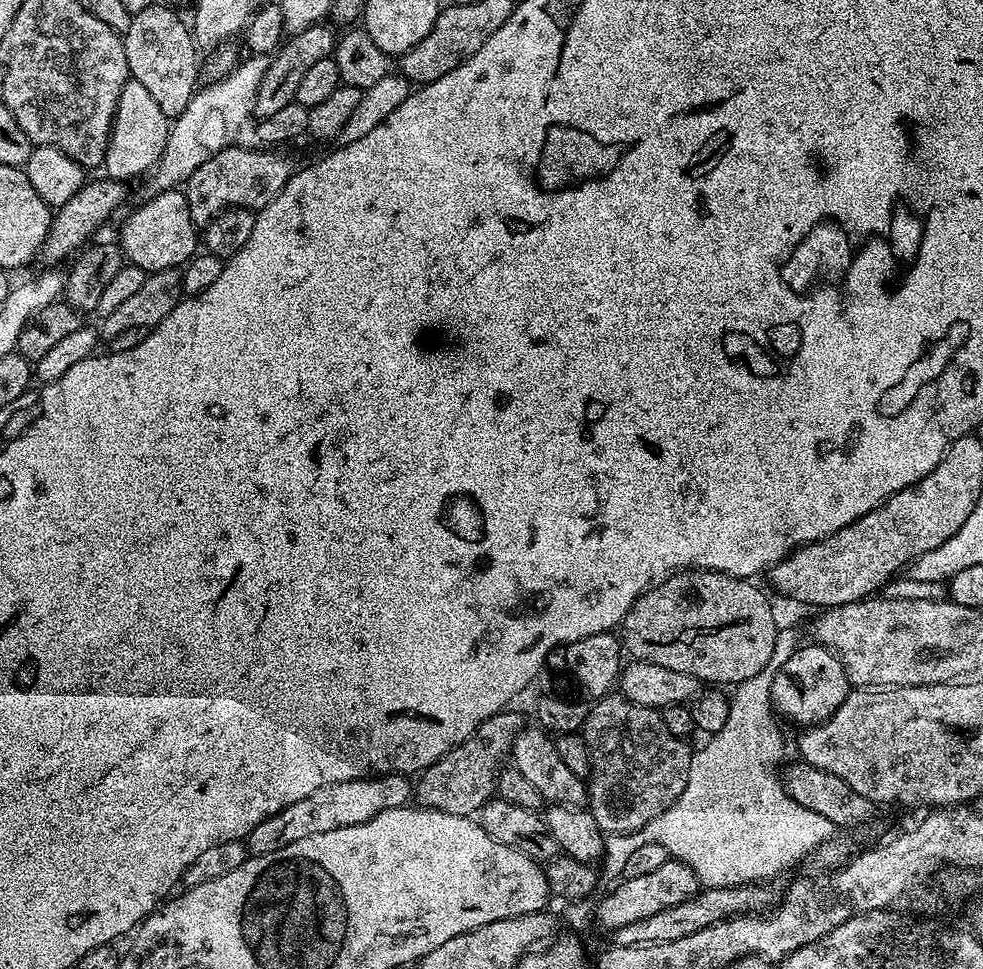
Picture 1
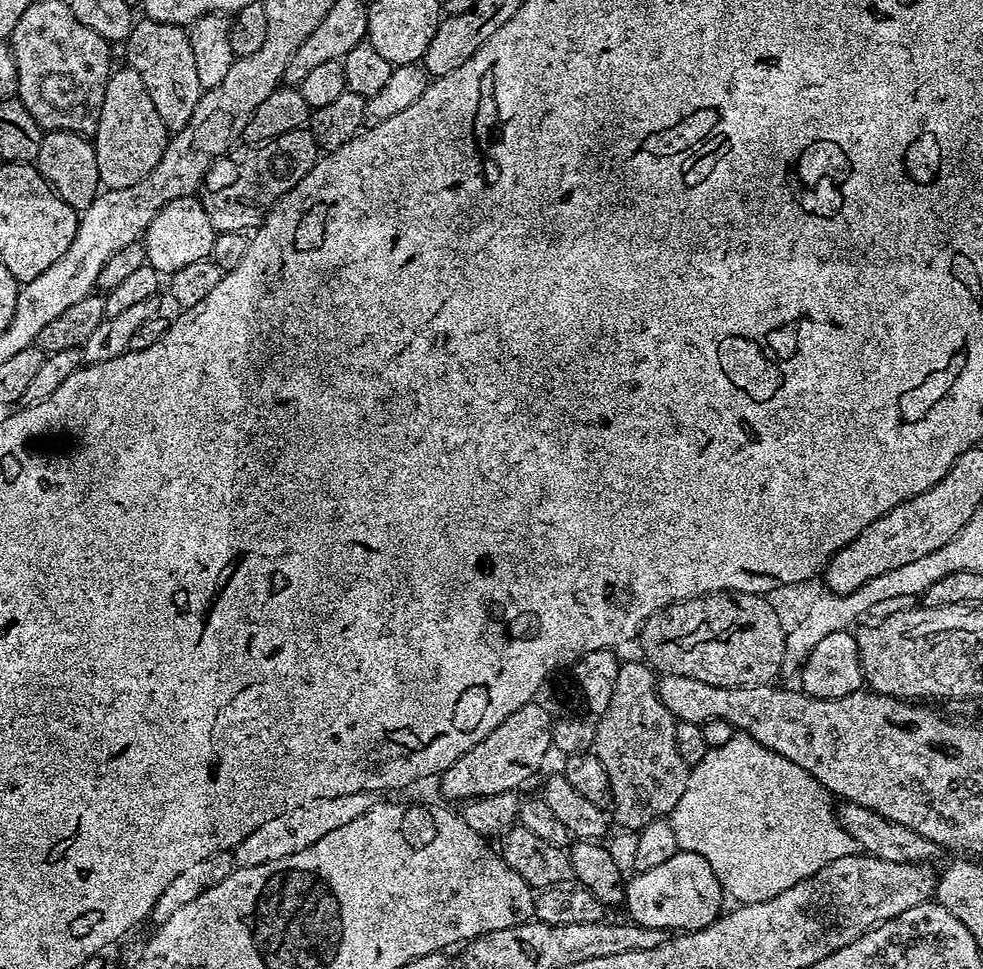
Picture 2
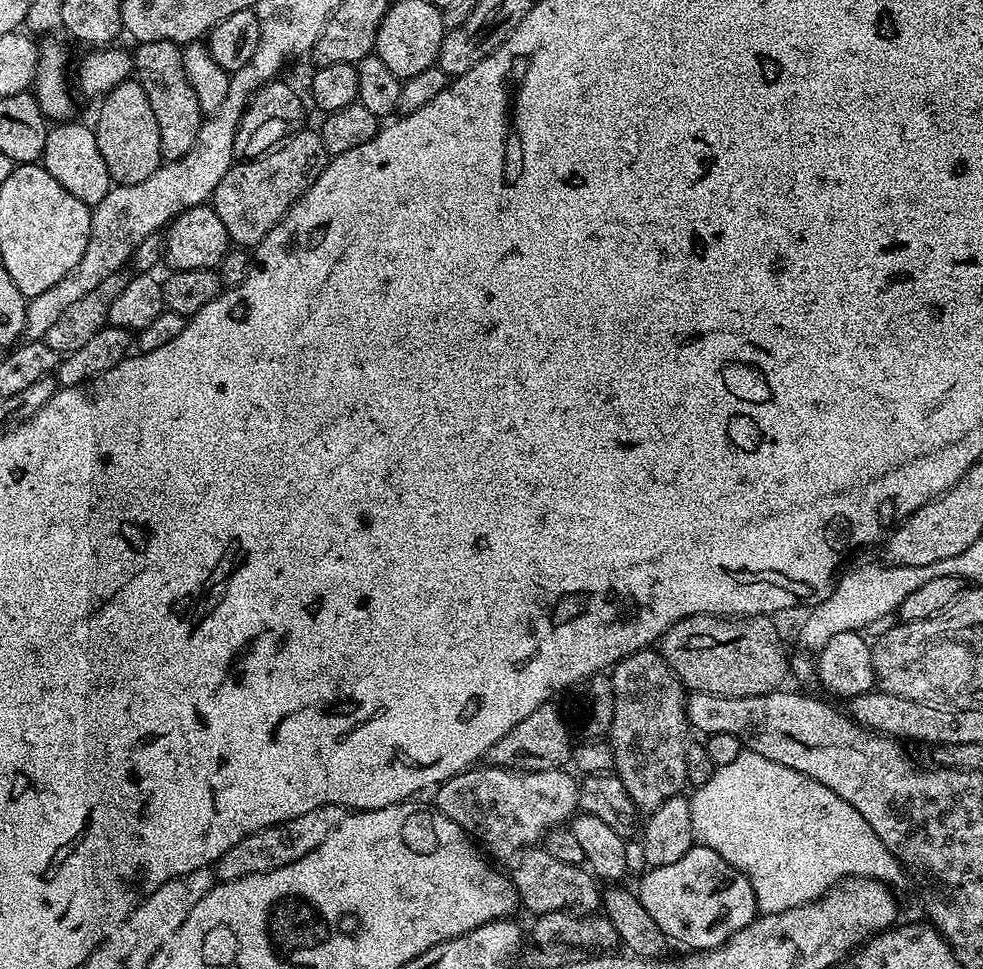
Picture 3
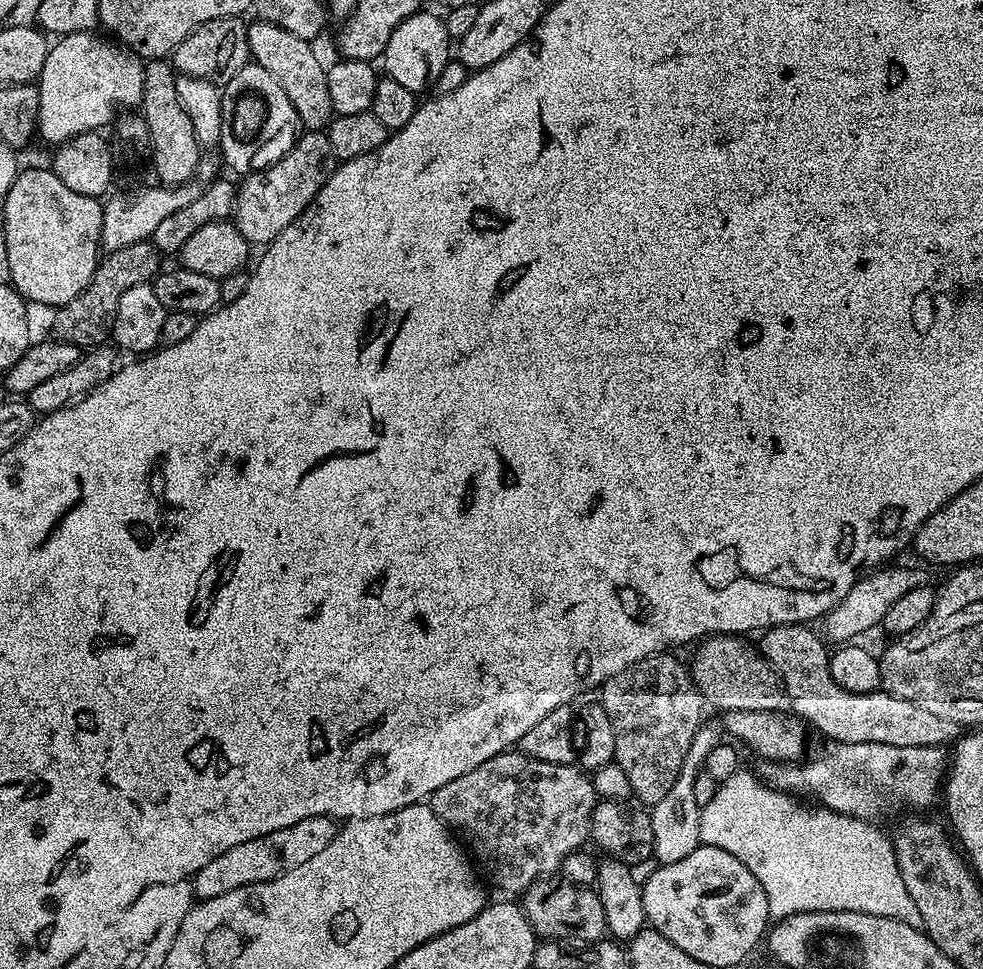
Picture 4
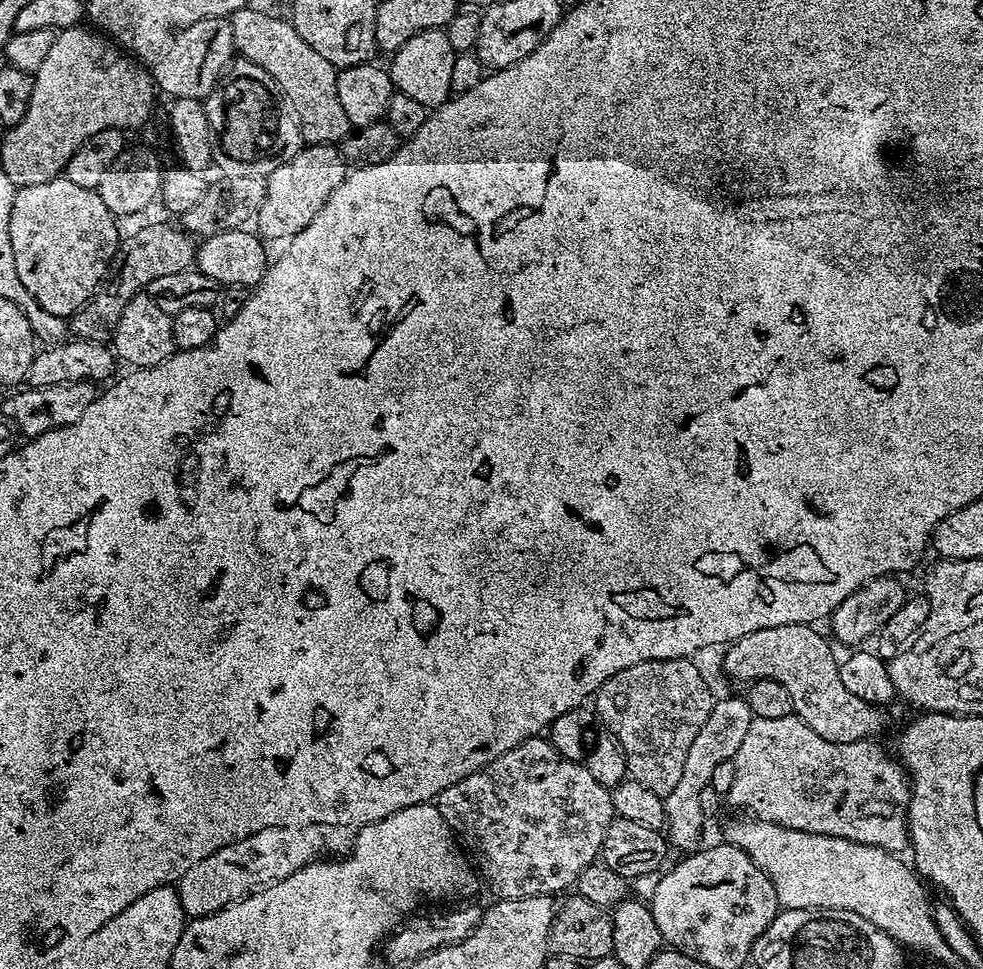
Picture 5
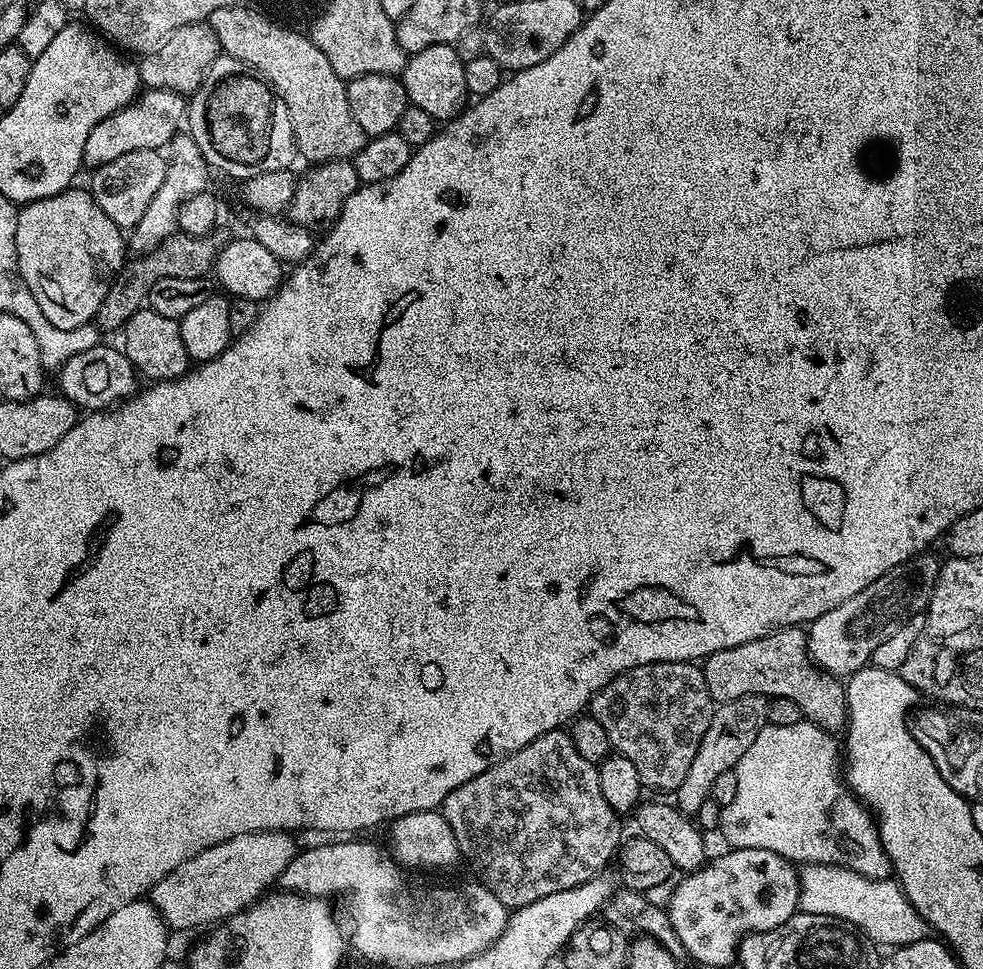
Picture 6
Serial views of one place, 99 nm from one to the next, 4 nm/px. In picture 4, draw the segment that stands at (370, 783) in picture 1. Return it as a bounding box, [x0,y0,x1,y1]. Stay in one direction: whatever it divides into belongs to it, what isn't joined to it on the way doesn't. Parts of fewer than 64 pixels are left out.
[195,816,338,900]

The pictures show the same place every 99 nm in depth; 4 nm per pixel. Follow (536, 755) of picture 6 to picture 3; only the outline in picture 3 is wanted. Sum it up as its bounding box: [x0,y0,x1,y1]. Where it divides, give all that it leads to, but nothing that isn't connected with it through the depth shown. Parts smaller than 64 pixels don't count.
[434,766,580,857]

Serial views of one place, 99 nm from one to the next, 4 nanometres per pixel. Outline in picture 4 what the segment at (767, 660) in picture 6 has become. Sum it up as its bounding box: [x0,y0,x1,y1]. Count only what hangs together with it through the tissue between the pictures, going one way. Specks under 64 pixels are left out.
[758,623,961,748]

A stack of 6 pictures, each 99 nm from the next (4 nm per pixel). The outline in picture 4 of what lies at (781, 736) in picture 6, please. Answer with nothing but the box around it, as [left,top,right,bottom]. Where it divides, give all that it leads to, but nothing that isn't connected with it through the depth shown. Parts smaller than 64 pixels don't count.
[762,742,950,822]

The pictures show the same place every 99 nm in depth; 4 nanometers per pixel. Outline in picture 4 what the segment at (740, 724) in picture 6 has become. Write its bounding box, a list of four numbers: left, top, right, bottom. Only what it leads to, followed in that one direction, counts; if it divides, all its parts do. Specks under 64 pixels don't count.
[650,723,722,865]

